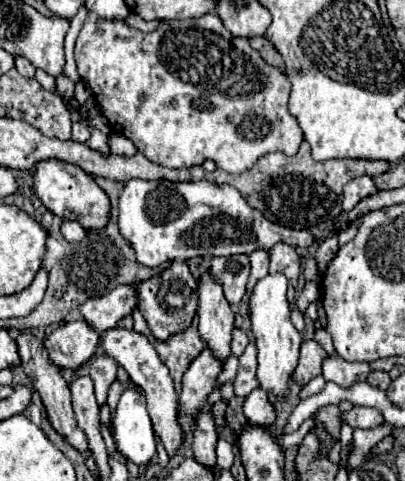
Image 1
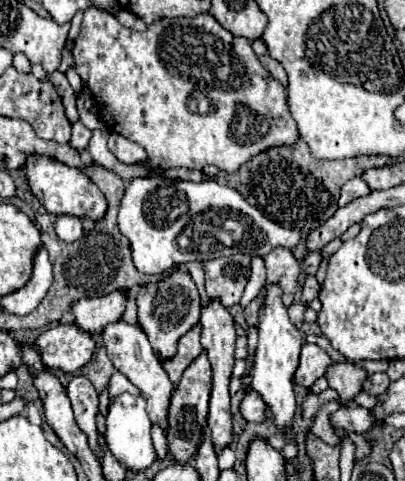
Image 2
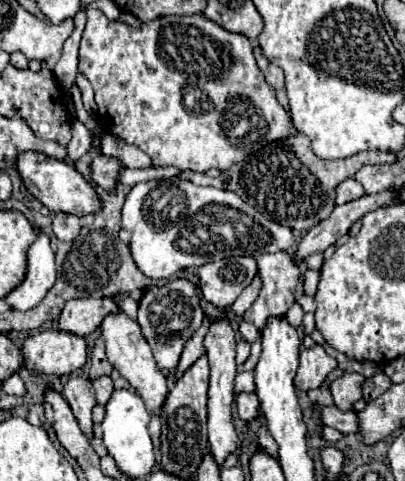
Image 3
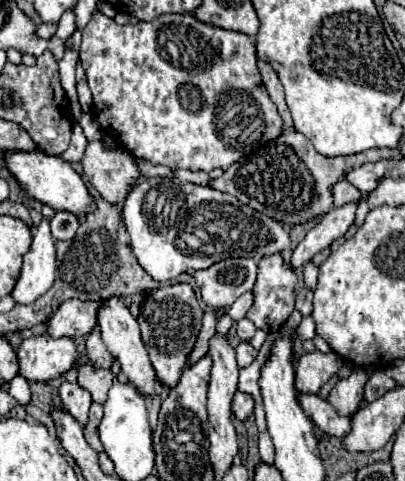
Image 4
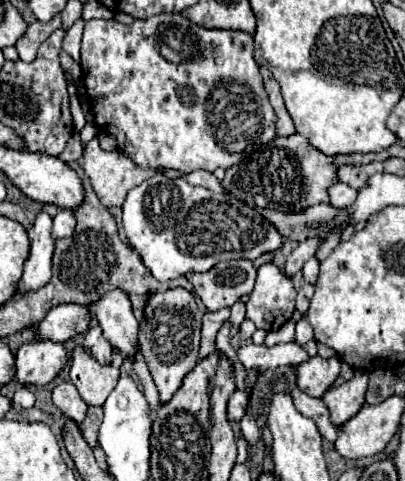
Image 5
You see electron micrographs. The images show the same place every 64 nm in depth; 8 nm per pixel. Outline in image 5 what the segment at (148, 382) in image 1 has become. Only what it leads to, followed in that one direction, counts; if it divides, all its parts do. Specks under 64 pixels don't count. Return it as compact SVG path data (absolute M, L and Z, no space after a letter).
M116 288L112 292L106 292L100 300L96 300L92 308L104 338L112 346L116 346L124 356L130 358L138 340L138 320L132 314L132 302L128 294Z

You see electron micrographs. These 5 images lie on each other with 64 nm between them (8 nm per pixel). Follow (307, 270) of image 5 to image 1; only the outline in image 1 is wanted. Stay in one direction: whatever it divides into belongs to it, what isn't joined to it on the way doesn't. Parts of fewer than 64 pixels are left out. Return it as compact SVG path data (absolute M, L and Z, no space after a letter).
M306 282L306 286L304 286L304 290L302 290L302 294L300 294L296 306L304 312L304 310L308 308L310 302L318 300L318 296L320 296L320 288L318 288L318 284L316 284L316 282Z

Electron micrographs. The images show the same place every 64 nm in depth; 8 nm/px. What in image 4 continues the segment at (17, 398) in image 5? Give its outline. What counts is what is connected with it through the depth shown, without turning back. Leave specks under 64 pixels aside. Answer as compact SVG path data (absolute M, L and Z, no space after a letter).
M16 376L16 378L10 382L10 390L8 390L8 392L10 392L10 396L12 396L18 404L22 404L22 406L30 404L30 400L32 400L28 382L26 382L22 376Z

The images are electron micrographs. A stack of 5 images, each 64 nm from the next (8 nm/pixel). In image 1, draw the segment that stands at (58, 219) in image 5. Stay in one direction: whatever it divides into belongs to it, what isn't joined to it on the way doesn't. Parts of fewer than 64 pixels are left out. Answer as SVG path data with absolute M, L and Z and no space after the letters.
M62 220L60 232L62 232L62 236L64 236L68 242L80 242L80 240L86 236L86 230L84 230L82 224L76 222L76 220Z

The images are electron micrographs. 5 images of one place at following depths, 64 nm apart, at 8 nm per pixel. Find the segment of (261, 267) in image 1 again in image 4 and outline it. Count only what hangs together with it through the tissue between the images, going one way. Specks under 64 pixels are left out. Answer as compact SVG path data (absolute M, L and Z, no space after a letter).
M252 292L242 294L242 296L232 304L232 308L228 310L228 314L230 314L232 320L238 320L238 322L240 322L240 320L246 316L246 312L248 312L250 306L252 306Z

